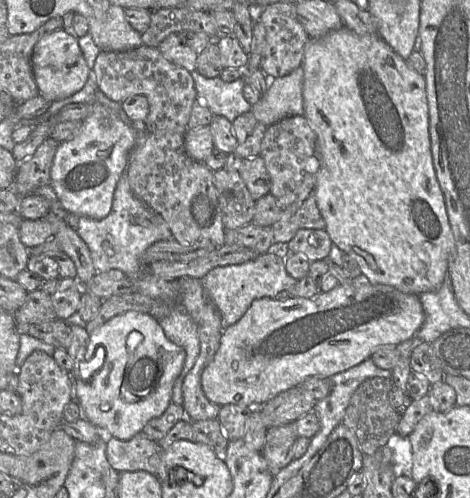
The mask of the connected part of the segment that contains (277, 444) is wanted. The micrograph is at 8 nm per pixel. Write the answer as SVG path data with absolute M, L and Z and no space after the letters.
M293 423L267 429L262 453L273 476L294 459L293 446L297 438Z

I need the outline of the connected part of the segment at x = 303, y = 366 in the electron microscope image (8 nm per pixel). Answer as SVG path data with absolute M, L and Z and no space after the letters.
M363 274L354 278L352 284L338 285L332 290L328 292L320 292L316 297L310 299L299 297L284 300L273 298L256 299L251 303L246 313L236 323L223 331L218 351L216 352L213 360L202 372L201 386L208 400L219 406L234 404L239 406L260 408L263 404L267 403L281 392L298 386L309 377L331 378L333 375L345 371L362 363L366 359L369 359L371 355L381 346L397 345L413 338L416 332L422 326L424 318L425 315L423 307L418 295L401 292L389 285L373 285Z

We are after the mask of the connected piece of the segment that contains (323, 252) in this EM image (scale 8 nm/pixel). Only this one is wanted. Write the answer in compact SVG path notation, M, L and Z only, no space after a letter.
M300 229L285 249L298 253L310 262L328 259L333 242L325 229Z

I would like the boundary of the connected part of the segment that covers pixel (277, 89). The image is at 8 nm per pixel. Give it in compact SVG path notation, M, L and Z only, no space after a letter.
M302 65L274 79L267 92L252 106L254 117L269 127L289 116L303 116L303 80Z

